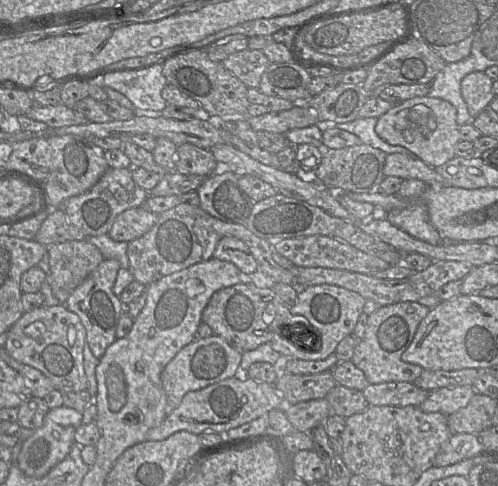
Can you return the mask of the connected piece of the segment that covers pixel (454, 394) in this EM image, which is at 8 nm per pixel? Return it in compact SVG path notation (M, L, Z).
M458 386L454 388L439 388L429 392L427 399L420 405L426 413L442 413L449 416L471 401L475 394L472 386Z

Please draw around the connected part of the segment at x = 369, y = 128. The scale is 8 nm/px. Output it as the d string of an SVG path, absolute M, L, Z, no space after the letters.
M358 117L357 119L350 122L339 123L336 125L336 127L356 135L362 143L370 145L373 148L380 149L386 154L403 153L409 155L410 157L416 157L416 155L414 155L405 147L391 145L381 139L375 131L377 120L378 118L374 117Z

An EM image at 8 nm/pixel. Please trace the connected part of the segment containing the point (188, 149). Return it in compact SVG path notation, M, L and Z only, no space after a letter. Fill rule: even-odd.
M192 144L177 146L175 171L180 174L210 176L215 173L216 165L210 150Z

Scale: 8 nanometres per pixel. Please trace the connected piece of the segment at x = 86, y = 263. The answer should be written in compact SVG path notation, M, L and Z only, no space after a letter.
M72 240L48 246L49 273L47 282L60 304L65 304L71 293L104 260L97 247L85 240Z

